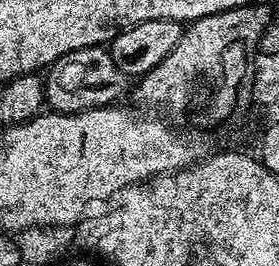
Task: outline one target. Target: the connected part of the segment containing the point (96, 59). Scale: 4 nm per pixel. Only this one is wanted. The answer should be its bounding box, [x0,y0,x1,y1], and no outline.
[44,47,130,112]

